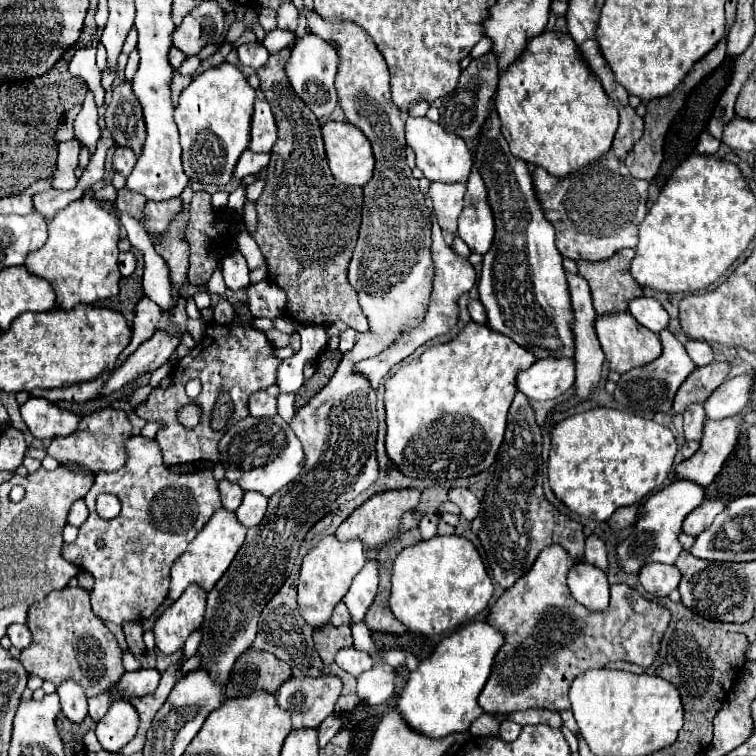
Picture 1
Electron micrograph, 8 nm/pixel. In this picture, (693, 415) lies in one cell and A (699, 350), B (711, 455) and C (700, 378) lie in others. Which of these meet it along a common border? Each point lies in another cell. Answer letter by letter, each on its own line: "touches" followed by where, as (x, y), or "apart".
A: apart
B: touches (702, 429)
C: touches (690, 405)

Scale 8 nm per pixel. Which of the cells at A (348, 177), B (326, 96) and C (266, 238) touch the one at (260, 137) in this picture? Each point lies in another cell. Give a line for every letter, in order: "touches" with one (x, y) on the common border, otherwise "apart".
A: apart
B: apart
C: touches (275, 122)

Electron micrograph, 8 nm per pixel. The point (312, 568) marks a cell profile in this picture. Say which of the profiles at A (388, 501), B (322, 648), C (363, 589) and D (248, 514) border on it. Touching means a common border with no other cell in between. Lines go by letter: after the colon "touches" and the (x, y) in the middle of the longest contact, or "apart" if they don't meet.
A: touches (349, 540)
B: touches (322, 627)
C: touches (353, 580)
D: apart

